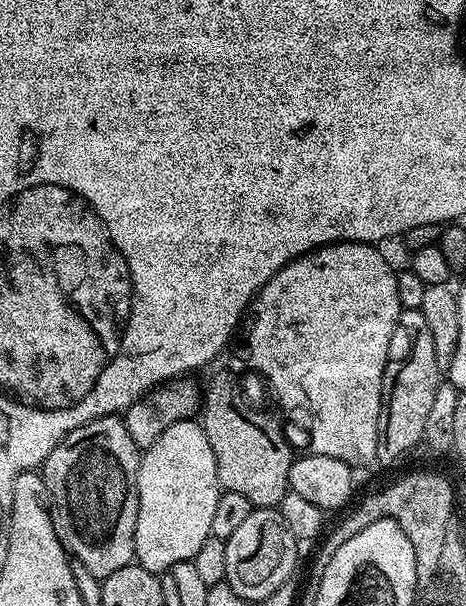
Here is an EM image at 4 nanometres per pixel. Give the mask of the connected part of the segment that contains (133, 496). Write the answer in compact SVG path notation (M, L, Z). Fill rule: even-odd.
M108 415L65 435L41 466L57 539L96 579L113 575L113 571L121 571L121 567L135 561L140 456L141 450L133 443L122 416Z

